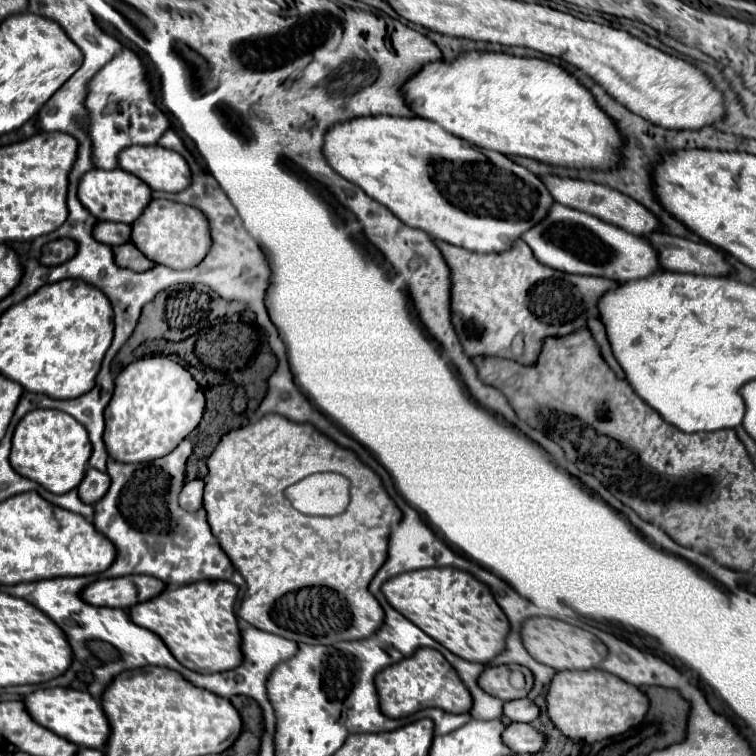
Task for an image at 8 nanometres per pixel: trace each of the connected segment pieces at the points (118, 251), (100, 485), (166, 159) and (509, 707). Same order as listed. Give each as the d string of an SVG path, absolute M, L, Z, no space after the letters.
M125 243L113 249L115 253L115 263L119 263L119 267L127 267L127 269L135 269L135 271L149 271L155 267L155 263L151 259L147 259L133 243Z
M89 467L87 475L83 477L83 483L77 487L77 491L79 491L79 497L83 499L83 503L95 503L107 493L109 485L111 485L111 479L105 471Z
M133 145L119 155L121 169L143 179L153 191L183 191L191 185L191 169L187 161L161 145Z
M517 699L517 701L507 701L503 707L503 713L511 721L531 723L539 717L539 707L529 699Z

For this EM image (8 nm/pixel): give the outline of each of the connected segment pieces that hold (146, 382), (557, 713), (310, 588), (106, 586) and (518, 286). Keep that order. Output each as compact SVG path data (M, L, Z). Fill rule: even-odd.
M145 357L127 365L115 381L115 395L105 411L107 451L115 461L145 463L171 453L201 421L205 393L193 375L169 357Z
M603 669L561 671L551 679L547 691L547 713L557 729L571 739L585 739L587 743L625 733L645 719L647 709L649 699L645 693Z
M265 415L263 419L259 419L255 425L245 425L241 429L235 429L227 435L223 435L223 439L219 441L219 445L215 447L215 451L211 453L209 461L207 461L207 467L209 467L209 477L207 477L207 483L205 483L205 495L203 495L203 507L207 509L207 519L209 519L209 525L211 525L211 531L213 535L219 539L223 551L231 557L231 563L235 565L235 569L243 575L245 583L247 583L247 591L245 591L245 597L241 601L241 607L237 611L237 615L245 621L249 621L253 627L261 629L261 631L269 631L269 633L275 633L275 635L281 635L285 639L291 639L291 641L297 641L297 643L311 643L311 645L329 645L329 643L335 643L335 641L351 641L351 639L363 639L363 637L369 637L373 635L381 623L383 623L383 617L385 617L385 611L383 607L379 605L379 601L371 595L369 591L369 583L373 579L373 575L379 571L379 567L385 563L387 559L387 545L389 545L389 531L391 531L391 525L397 525L401 519L403 519L403 513L399 511L399 507L393 503L393 499L387 495L379 475L369 469L365 463L361 463L357 459L357 455L351 451L351 449L345 449L341 445L337 445L333 439L329 439L327 435L323 435L321 431L317 431L313 425L309 423L293 423L289 419L285 419L283 415ZM313 473L339 473L343 477L349 479L351 483L351 501L347 505L347 509L339 515L333 515L333 517L313 517L313 515L305 515L305 513L299 513L291 503L287 503L287 497L283 495L285 487L289 487L291 483L303 479L303 477L309 477Z
M129 575L119 579L101 579L91 583L83 591L83 599L91 605L99 607L119 607L131 609L137 603L149 601L165 591L165 583L159 579L151 579L149 575Z
M435 241L441 249L447 265L451 267L451 311L453 311L453 325L457 331L457 337L469 357L503 357L513 359L513 339L521 337L525 345L525 361L533 363L539 357L543 339L547 337L561 337L575 333L579 329L587 327L587 321L591 317L599 319L599 299L607 293L619 287L617 281L603 279L603 277L589 277L589 275L569 275L563 271L555 271L551 267L545 267L539 263L529 249L525 241L515 241L511 251L505 253L473 253L463 247L455 247L445 241Z

